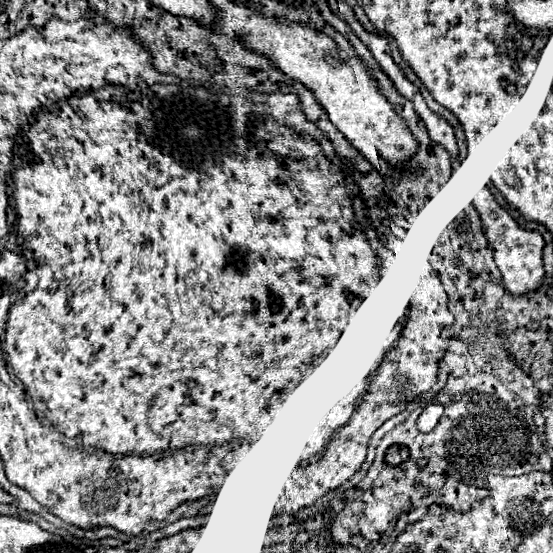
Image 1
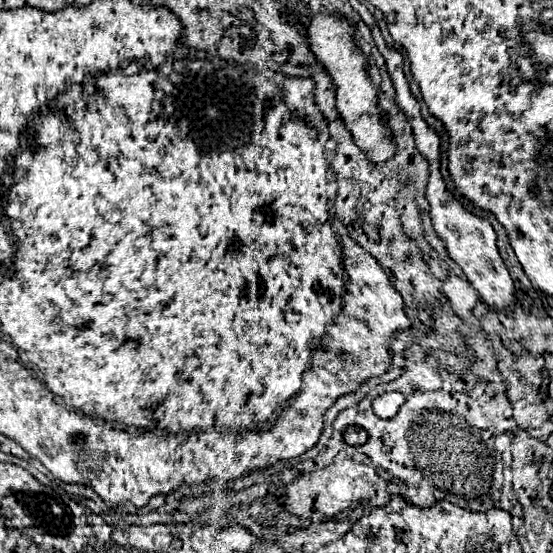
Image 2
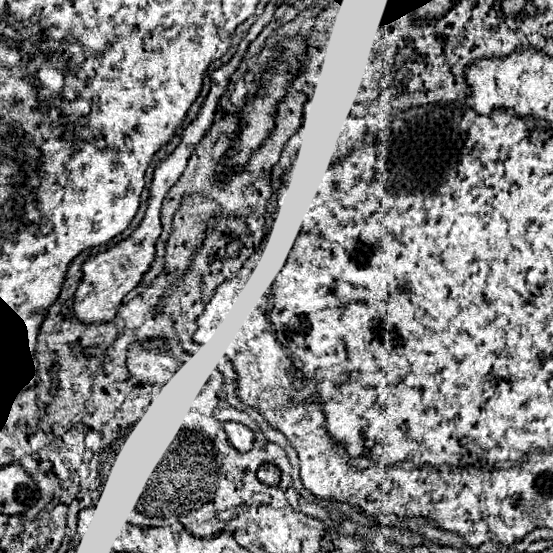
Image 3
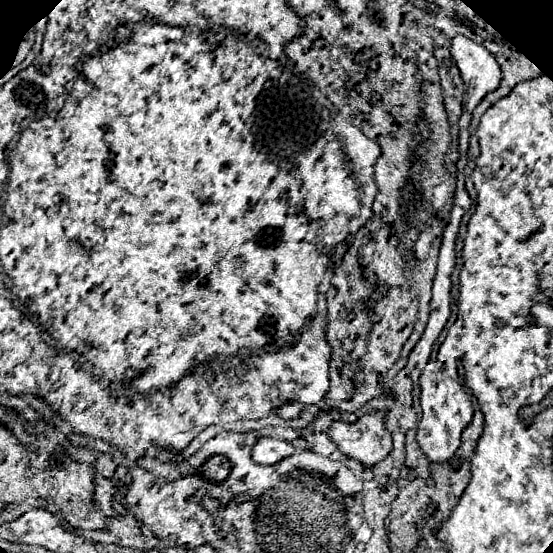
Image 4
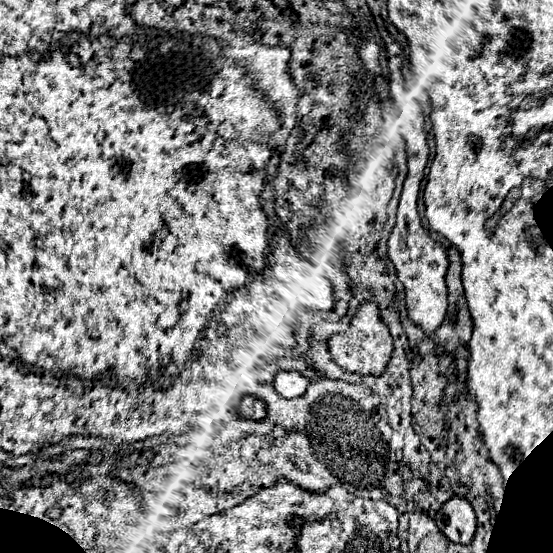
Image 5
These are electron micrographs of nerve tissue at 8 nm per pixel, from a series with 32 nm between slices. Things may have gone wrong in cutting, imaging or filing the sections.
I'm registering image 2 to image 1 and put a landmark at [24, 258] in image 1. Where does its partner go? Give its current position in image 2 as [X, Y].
[9, 243]

